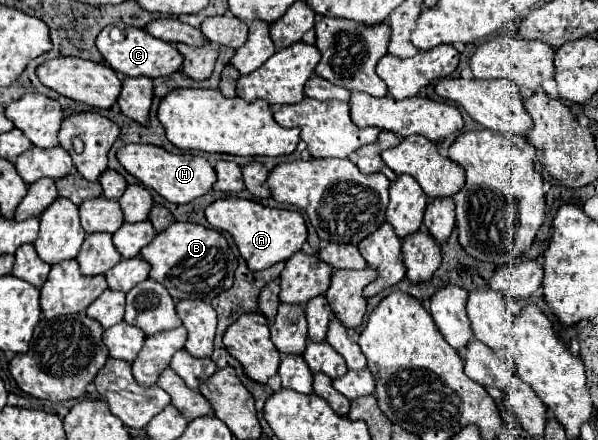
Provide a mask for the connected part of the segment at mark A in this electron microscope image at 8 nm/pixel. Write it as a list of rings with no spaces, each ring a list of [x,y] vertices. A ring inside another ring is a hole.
[[[242,198],[216,200],[206,208],[206,220],[214,228],[226,230],[234,238],[240,256],[246,260],[248,268],[254,272],[266,270],[278,262],[286,262],[290,256],[300,252],[302,244],[308,238],[306,222],[296,210],[266,208],[262,204],[242,200]]]

